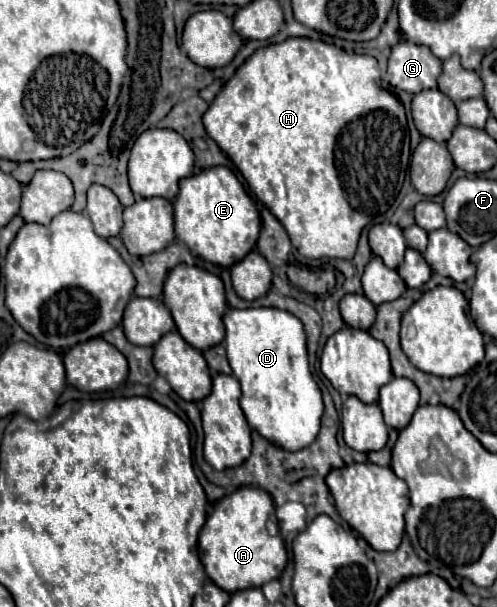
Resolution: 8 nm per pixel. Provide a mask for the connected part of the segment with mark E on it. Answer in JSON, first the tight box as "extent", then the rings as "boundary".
{"extent":[174,166,260,268],"boundary":[[[216,166],[180,182],[180,192],[174,200],[174,230],[176,238],[182,240],[192,254],[230,268],[254,250],[260,234],[260,214],[232,170]]]}

